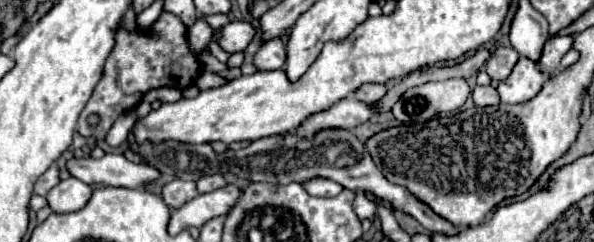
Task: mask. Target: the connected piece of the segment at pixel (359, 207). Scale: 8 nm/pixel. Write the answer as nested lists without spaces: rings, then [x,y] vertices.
[[[356,191],[356,199],[354,199],[352,207],[360,219],[372,219],[376,213],[376,205],[364,195],[364,191]]]

